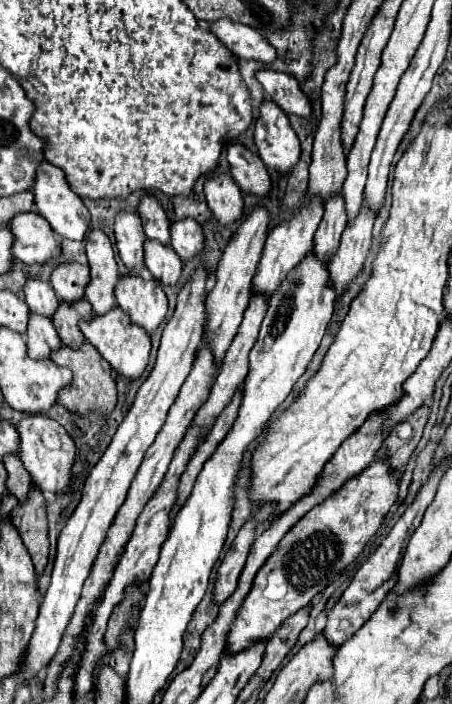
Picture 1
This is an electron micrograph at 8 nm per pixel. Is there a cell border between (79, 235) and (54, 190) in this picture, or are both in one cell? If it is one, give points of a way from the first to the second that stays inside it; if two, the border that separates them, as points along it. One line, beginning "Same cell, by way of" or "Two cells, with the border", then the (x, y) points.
Same cell, by way of (68, 194)

